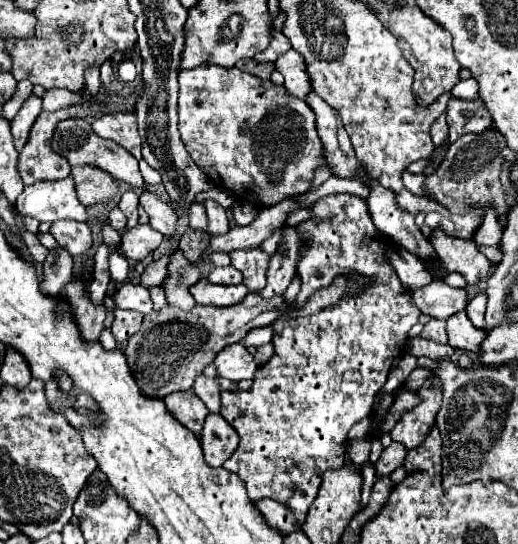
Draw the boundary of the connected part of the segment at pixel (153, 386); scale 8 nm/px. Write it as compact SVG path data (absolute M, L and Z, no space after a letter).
M347 274L335 278L333 286L327 290L319 290L307 300L307 306L295 308L285 304L283 296L279 298L259 298L257 294L247 294L239 304L233 306L201 306L195 304L191 310L181 310L175 306L163 306L161 310L151 310L143 316L143 326L137 334L133 334L123 350L129 370L139 384L141 394L149 398L165 398L177 390L191 390L195 378L203 372L207 364L215 360L219 350L229 344L241 342L245 334L259 326L271 326L279 316L299 316L299 314L315 314L327 306L335 306L339 298L347 292L357 294L367 286L367 278L359 274Z

